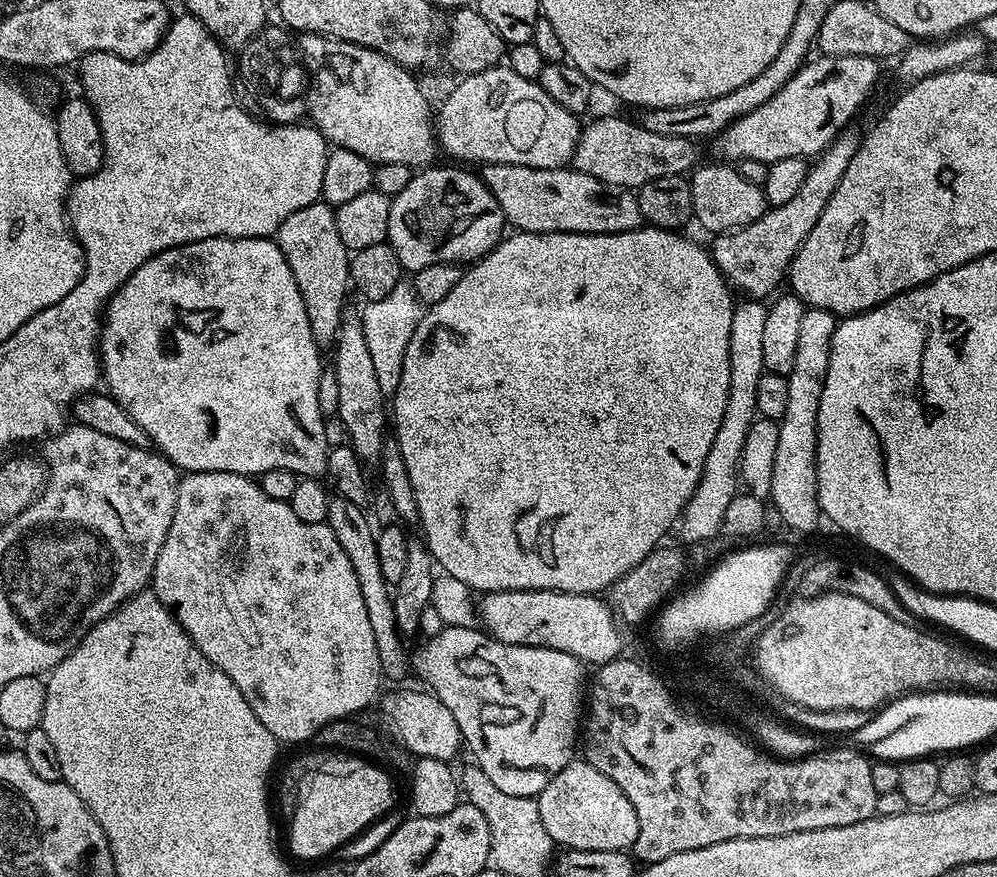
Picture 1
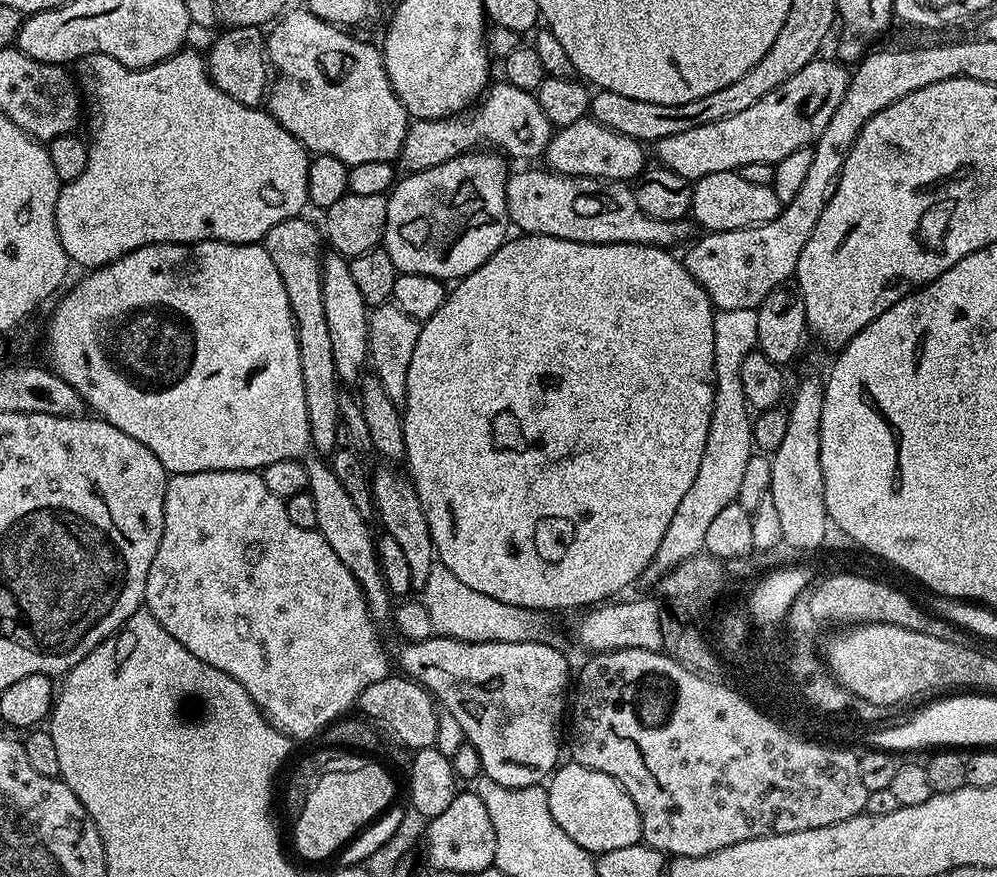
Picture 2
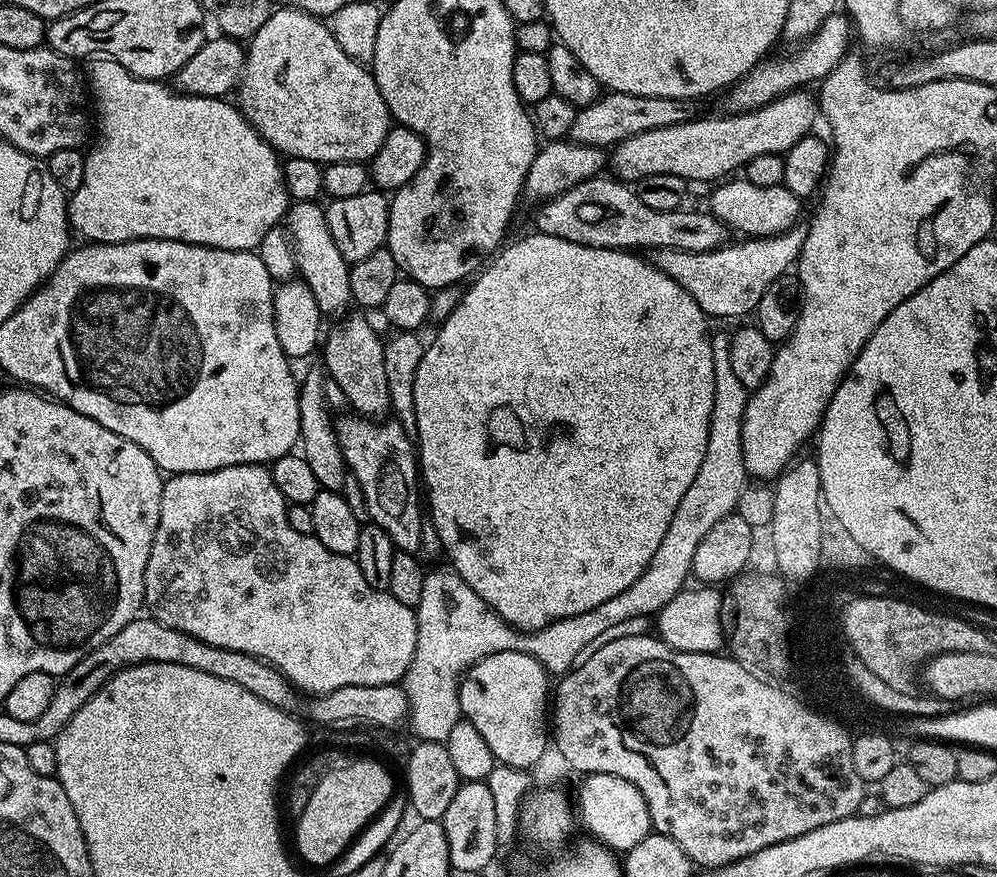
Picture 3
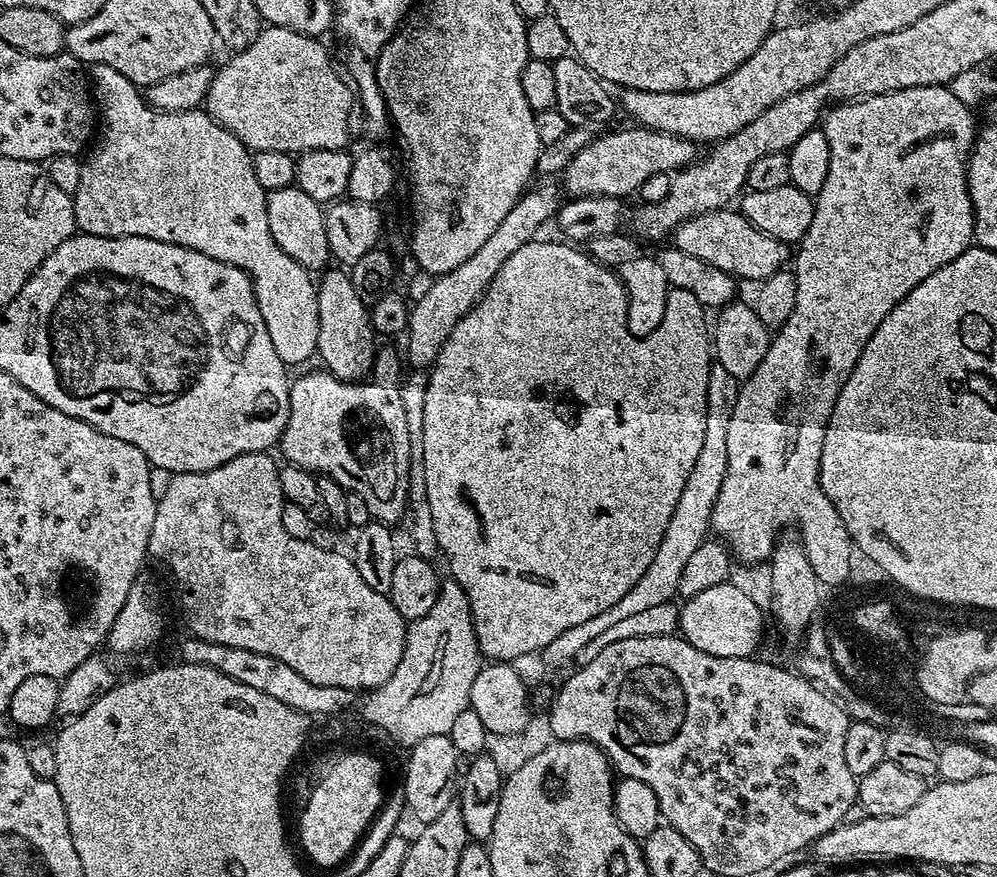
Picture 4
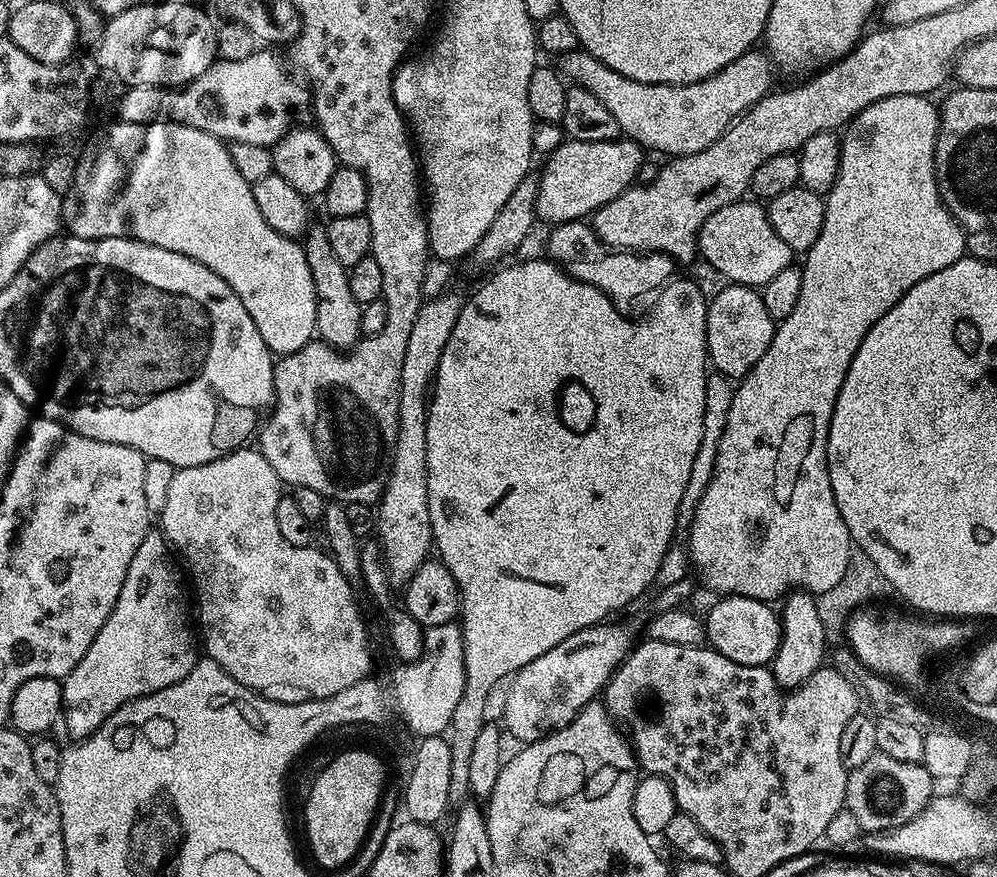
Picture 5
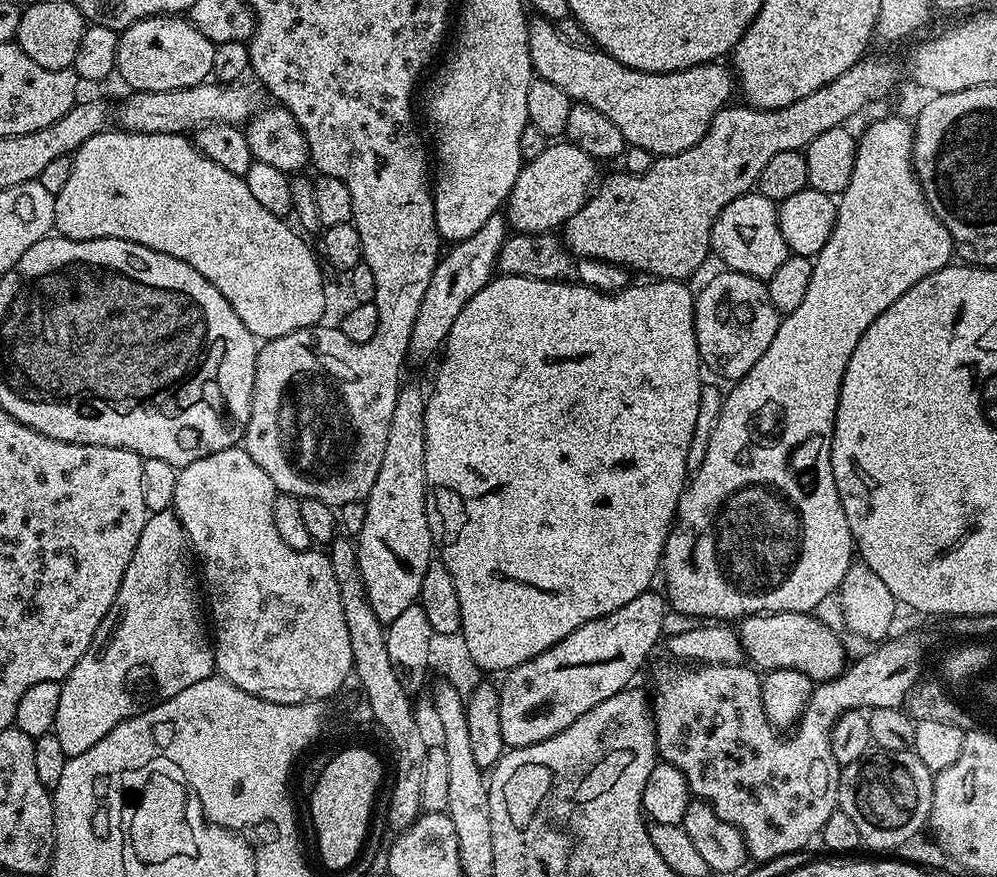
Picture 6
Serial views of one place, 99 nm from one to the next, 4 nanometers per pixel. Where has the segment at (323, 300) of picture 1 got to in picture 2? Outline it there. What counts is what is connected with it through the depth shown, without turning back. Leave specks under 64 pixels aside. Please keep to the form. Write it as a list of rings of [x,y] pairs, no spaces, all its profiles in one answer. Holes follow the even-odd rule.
[[[298,215],[278,222],[278,226],[266,233],[262,243],[278,274],[282,274],[282,286],[286,286],[286,298],[290,298],[292,316],[296,319],[298,354],[302,358],[302,386],[306,390],[306,414],[310,418],[312,448],[328,454],[337,447],[336,439],[340,436],[342,385],[336,376],[334,349],[330,343],[330,330],[326,326],[326,306],[322,304],[326,248],[322,243],[321,229],[304,219],[303,215]]]

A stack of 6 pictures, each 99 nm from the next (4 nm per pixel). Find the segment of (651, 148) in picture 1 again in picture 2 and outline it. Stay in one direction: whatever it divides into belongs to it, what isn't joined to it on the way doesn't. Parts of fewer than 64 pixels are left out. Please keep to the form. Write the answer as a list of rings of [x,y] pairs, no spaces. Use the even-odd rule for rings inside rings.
[[[585,118],[555,129],[542,160],[559,176],[599,176],[602,180],[632,182],[645,171],[644,148],[641,141],[618,134],[618,130],[610,130],[610,126],[602,126],[597,120]]]

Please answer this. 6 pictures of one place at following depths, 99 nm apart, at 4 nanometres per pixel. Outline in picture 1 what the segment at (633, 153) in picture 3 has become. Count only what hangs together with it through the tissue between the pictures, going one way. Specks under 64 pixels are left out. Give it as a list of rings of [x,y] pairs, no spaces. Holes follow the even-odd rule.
[[[817,55],[809,59],[807,64],[803,64],[798,74],[794,74],[794,78],[790,78],[790,82],[786,82],[786,86],[782,86],[782,90],[778,90],[774,98],[770,98],[770,102],[738,118],[727,130],[715,137],[714,144],[725,156],[721,157],[728,162],[754,158],[758,162],[766,162],[770,165],[782,158],[819,157],[820,153],[849,127],[848,122],[855,118],[856,111],[867,102],[872,87],[880,80],[880,68],[882,68],[881,61],[875,56]]]

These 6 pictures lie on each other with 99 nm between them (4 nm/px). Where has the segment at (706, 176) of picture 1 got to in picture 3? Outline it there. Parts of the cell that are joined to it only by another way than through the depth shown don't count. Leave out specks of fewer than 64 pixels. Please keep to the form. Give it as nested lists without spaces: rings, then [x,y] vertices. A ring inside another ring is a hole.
[[[728,178],[717,183],[712,192],[712,205],[710,211],[717,216],[725,226],[732,228],[736,234],[745,237],[754,236],[777,236],[786,230],[790,230],[801,219],[801,197],[790,194],[783,184],[778,186],[754,186],[754,182],[743,178]]]

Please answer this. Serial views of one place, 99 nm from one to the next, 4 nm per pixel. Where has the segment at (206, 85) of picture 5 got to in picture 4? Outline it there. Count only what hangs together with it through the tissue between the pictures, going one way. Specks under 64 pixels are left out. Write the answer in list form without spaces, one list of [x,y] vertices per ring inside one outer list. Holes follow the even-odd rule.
[[[265,27],[241,52],[215,69],[206,111],[252,152],[347,149],[352,136],[354,88],[336,73],[332,56],[315,36]]]

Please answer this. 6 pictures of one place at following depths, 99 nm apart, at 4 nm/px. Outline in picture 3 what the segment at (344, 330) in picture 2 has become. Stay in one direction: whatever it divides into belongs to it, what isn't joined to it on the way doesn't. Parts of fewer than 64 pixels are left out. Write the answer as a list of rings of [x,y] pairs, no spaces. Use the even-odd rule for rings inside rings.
[[[315,200],[295,201],[286,213],[286,231],[296,252],[299,279],[303,280],[310,294],[314,294],[314,302],[318,302],[321,317],[343,317],[349,311],[348,304],[353,303],[348,273],[350,265],[342,258],[338,245],[330,235],[330,226],[326,226],[324,208]]]

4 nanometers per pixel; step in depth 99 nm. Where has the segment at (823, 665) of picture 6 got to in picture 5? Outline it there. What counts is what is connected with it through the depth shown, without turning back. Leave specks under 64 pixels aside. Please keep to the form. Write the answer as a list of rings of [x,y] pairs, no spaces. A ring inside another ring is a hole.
[[[721,595],[708,616],[703,617],[706,640],[730,662],[762,668],[771,665],[780,645],[780,618],[771,603],[755,600],[753,596]]]

